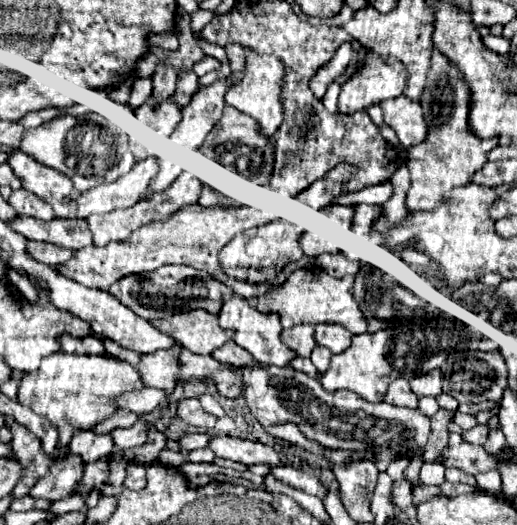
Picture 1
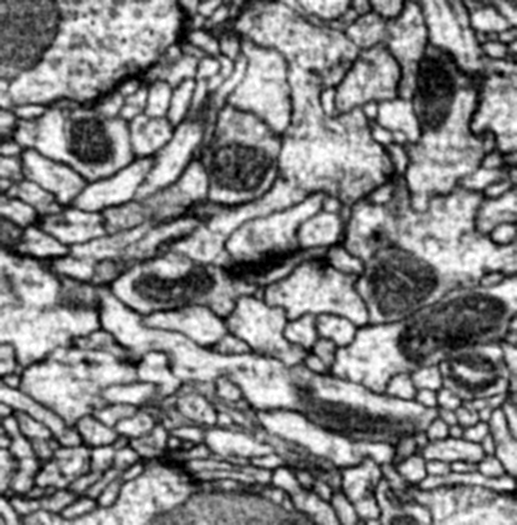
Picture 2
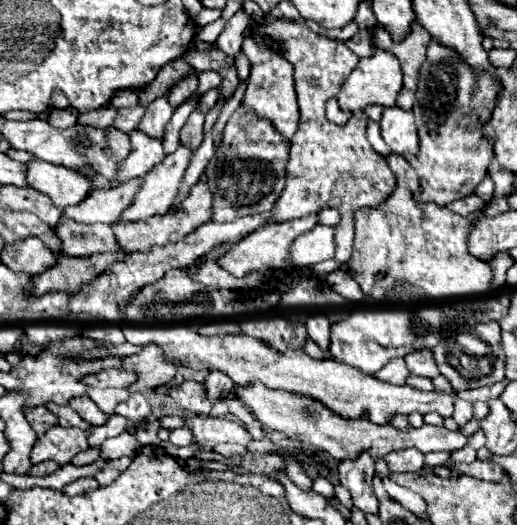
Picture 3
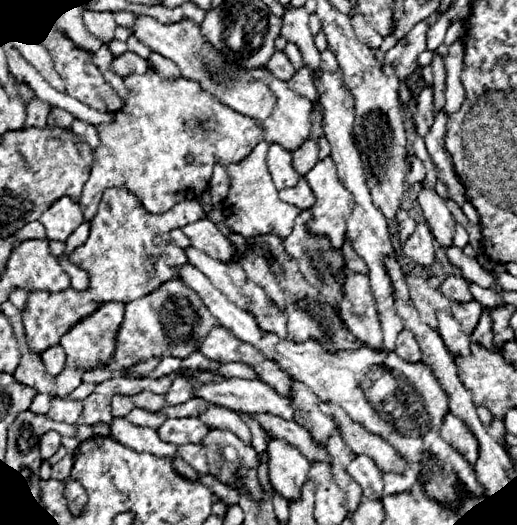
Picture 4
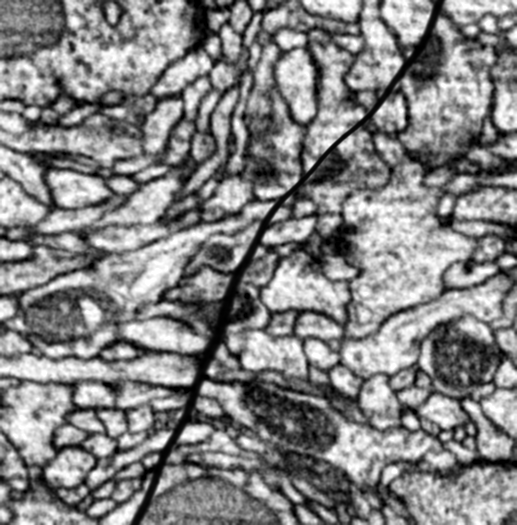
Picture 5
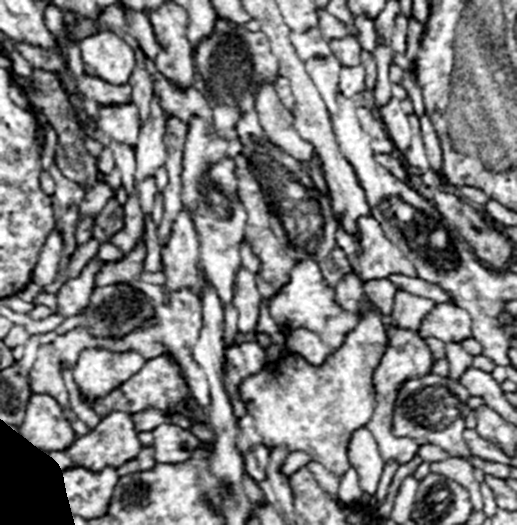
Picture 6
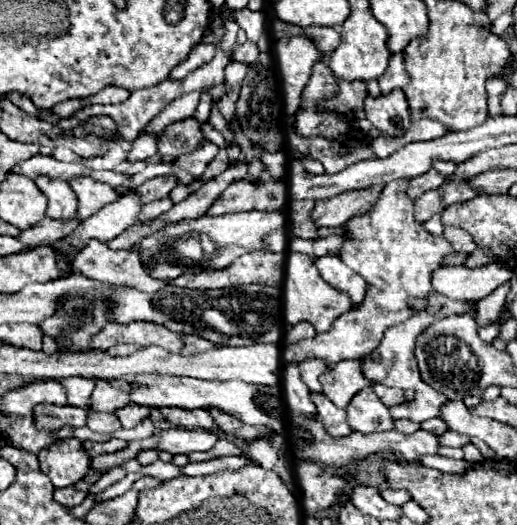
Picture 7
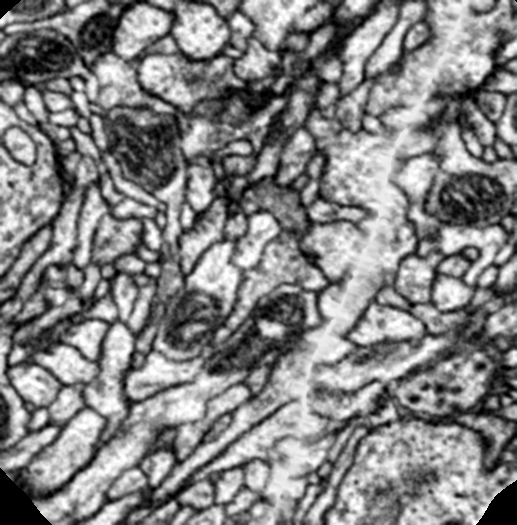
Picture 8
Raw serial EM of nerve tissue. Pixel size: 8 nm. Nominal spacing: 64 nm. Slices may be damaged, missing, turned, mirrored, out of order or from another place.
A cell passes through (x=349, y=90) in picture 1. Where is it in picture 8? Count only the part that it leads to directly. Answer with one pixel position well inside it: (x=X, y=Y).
(x=201, y=32)

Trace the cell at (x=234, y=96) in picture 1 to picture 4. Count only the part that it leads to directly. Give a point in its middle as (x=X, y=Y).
(x=90, y=344)

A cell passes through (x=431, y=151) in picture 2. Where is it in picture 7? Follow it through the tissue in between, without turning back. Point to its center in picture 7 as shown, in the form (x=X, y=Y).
(x=449, y=69)

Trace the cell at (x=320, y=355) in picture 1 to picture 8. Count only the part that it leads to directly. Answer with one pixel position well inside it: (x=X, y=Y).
(x=387, y=296)

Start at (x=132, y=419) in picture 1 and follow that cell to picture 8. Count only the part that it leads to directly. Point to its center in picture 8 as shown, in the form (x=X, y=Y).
(x=238, y=505)

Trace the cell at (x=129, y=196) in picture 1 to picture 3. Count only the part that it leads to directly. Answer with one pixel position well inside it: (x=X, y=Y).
(x=103, y=206)

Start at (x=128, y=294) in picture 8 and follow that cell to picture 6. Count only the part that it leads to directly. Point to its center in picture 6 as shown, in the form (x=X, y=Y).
(x=147, y=190)

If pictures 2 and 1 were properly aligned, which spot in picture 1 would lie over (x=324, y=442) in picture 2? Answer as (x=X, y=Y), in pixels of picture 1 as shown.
(x=321, y=449)

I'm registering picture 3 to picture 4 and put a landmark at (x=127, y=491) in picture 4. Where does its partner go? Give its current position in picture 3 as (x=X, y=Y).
(x=129, y=41)

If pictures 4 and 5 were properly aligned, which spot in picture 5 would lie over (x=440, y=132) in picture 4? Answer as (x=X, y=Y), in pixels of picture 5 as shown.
(x=277, y=481)

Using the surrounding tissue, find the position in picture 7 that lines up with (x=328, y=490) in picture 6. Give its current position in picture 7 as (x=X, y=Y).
(x=478, y=233)

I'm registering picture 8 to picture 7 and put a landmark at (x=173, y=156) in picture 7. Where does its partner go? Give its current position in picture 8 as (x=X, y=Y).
(x=117, y=256)

